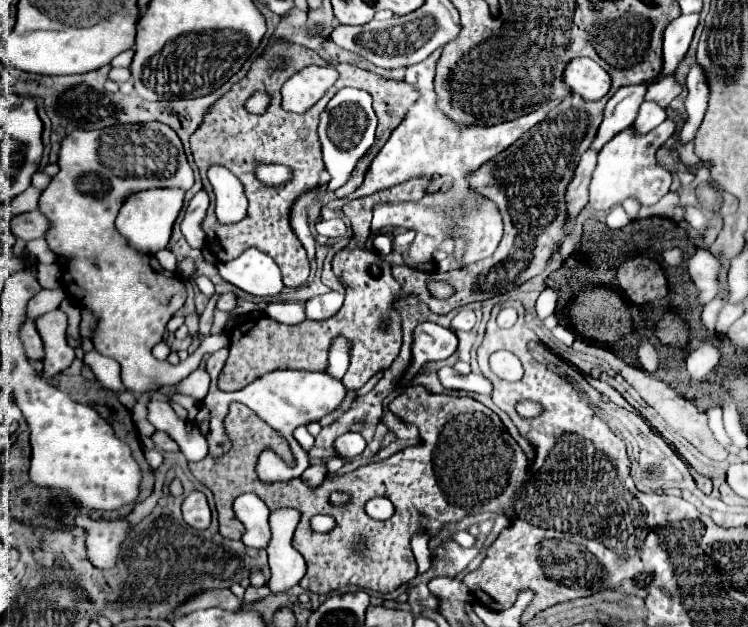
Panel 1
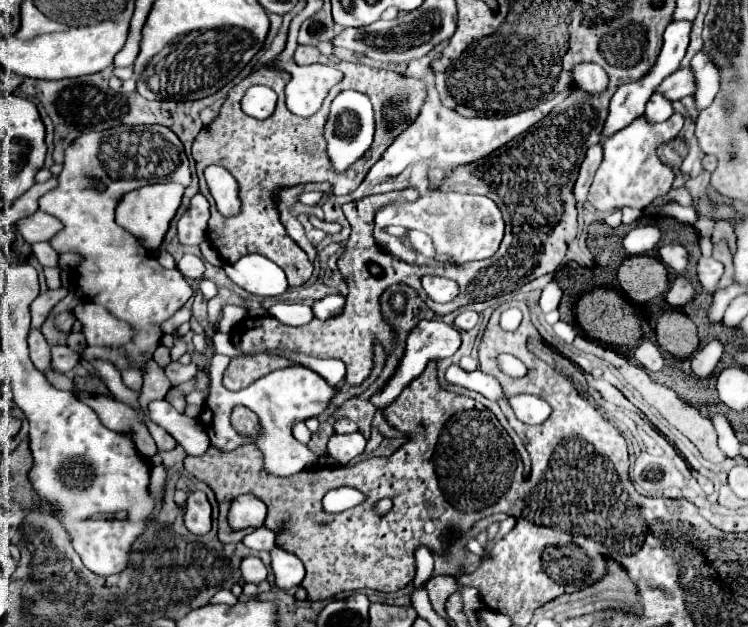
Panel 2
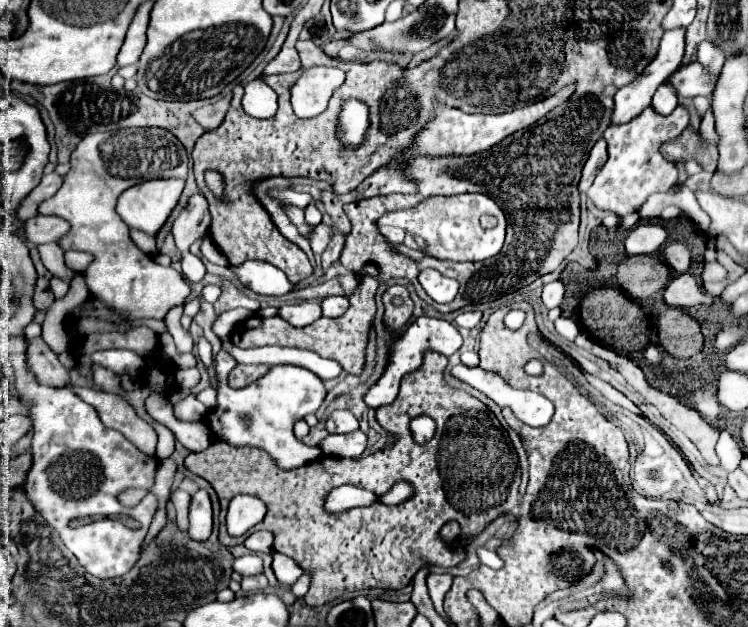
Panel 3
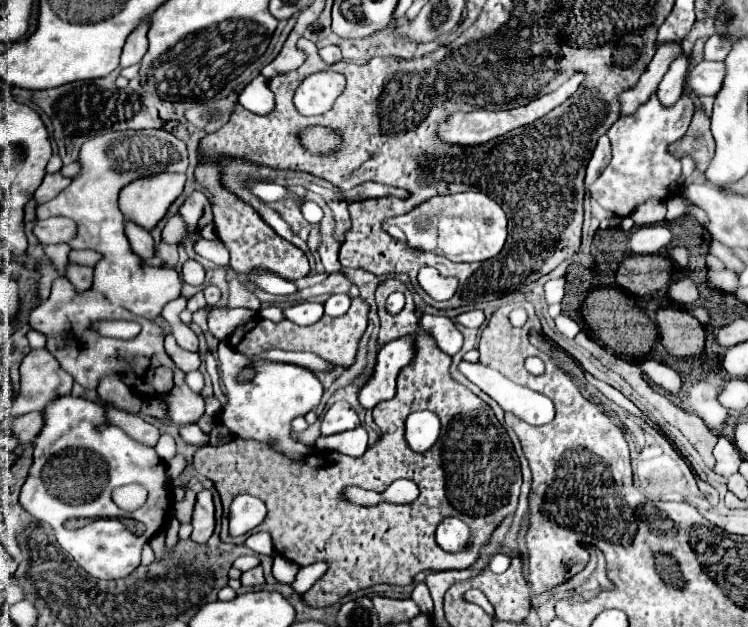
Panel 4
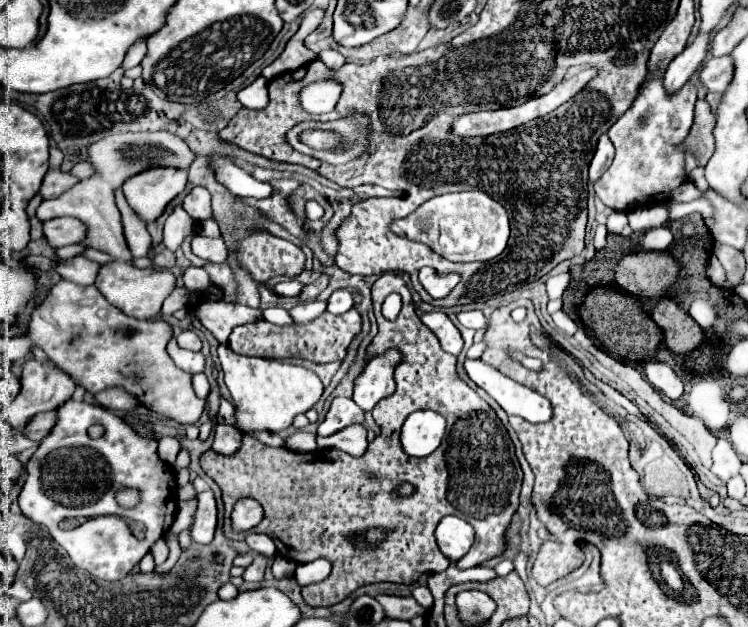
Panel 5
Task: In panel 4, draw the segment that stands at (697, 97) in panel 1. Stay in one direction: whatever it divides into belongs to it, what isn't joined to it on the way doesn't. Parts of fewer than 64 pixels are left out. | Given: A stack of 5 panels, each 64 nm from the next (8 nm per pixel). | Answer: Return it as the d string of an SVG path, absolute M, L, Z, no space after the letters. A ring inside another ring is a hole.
M714 34L706 40L704 44L704 60L714 60L714 62L724 62L724 58L728 56L730 52L730 42L724 40L722 36Z

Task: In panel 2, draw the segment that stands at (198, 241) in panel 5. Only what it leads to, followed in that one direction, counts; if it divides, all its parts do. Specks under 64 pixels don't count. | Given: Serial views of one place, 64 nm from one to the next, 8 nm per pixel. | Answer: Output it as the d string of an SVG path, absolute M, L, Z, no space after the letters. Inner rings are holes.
M205 240L200 245L200 250L202 253L202 257L205 261L208 263L214 265L214 266L221 266L222 260L220 256L218 256L218 253L211 247L209 241Z

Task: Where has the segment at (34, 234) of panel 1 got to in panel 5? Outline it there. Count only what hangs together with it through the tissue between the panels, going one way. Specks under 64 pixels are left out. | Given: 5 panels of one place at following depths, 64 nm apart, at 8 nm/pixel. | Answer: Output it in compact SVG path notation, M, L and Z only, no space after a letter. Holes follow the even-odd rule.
M52 218L42 222L42 232L52 248L60 248L78 244L86 234L86 226L78 218Z

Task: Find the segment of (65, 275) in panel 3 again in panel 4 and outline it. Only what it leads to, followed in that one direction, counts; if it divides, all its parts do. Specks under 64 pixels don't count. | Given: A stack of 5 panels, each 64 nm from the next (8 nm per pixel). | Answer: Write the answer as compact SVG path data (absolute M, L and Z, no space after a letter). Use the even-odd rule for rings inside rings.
M52 244L52 246L44 246L44 254L48 256L50 264L56 268L56 272L58 272L60 276L66 276L68 252L70 252L70 246L68 246L68 244Z

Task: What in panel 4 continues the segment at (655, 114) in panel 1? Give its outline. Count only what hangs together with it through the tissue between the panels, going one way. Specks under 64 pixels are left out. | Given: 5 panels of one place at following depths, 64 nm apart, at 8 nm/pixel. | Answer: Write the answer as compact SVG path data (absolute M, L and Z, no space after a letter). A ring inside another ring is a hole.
M682 54L672 62L668 74L662 78L662 82L658 86L658 96L660 96L660 102L666 104L668 108L672 106L672 102L676 102L682 96L682 92L684 92L682 80L684 80L684 74L688 72L688 68L690 68L690 58L686 54Z

